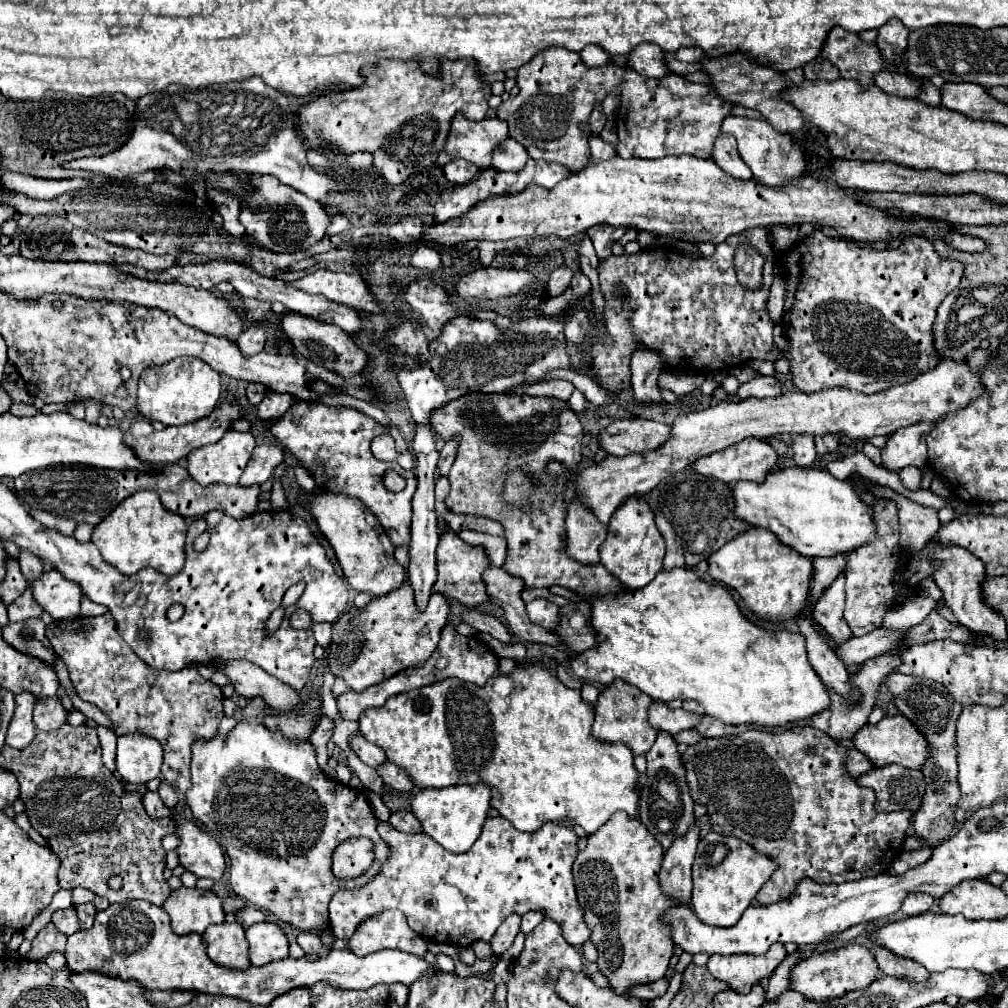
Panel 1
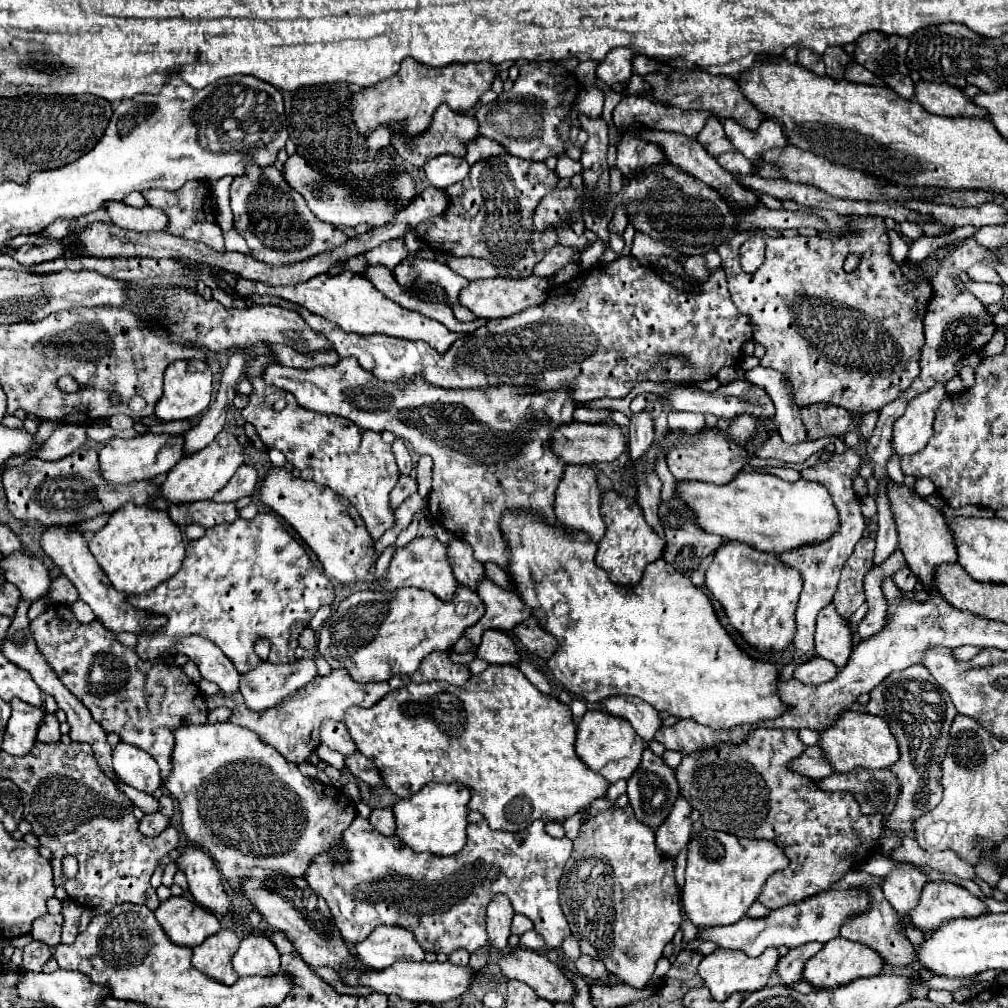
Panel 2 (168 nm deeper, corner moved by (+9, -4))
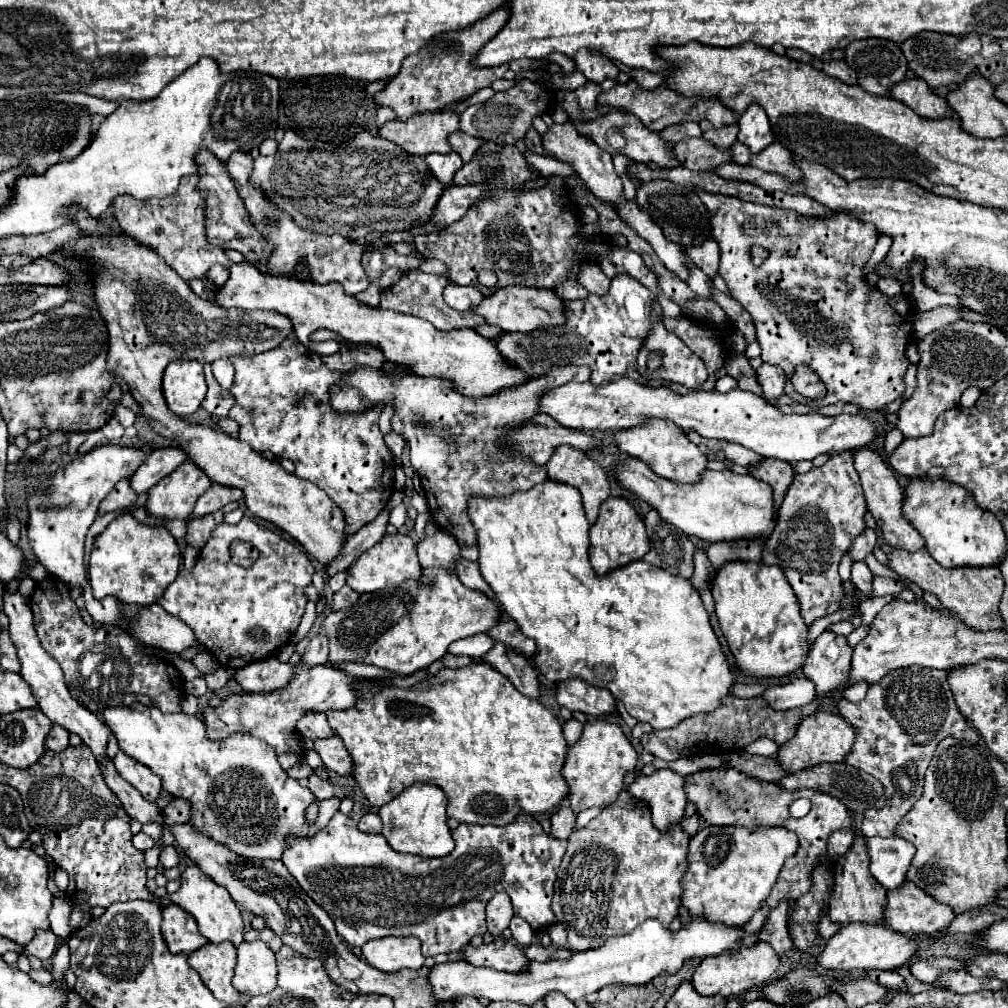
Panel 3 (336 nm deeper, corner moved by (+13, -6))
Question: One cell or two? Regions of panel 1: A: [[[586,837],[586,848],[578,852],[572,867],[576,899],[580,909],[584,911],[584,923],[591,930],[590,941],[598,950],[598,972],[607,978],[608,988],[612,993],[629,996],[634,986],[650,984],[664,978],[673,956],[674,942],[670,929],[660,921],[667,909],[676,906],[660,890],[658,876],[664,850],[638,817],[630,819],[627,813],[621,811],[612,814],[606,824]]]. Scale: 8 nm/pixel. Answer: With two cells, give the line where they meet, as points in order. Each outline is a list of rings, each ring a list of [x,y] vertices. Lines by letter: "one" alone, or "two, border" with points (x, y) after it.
A: one

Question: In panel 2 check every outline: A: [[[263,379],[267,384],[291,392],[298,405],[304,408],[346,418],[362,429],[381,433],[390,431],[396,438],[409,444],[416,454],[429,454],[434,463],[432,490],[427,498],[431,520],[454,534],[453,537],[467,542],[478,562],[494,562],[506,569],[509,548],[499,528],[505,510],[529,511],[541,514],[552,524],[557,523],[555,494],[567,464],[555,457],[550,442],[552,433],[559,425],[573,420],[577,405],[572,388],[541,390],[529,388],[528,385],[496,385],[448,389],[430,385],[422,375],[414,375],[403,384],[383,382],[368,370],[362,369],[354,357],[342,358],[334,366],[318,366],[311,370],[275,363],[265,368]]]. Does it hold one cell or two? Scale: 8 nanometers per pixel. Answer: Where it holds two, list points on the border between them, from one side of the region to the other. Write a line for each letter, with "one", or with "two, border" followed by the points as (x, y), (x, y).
A: one

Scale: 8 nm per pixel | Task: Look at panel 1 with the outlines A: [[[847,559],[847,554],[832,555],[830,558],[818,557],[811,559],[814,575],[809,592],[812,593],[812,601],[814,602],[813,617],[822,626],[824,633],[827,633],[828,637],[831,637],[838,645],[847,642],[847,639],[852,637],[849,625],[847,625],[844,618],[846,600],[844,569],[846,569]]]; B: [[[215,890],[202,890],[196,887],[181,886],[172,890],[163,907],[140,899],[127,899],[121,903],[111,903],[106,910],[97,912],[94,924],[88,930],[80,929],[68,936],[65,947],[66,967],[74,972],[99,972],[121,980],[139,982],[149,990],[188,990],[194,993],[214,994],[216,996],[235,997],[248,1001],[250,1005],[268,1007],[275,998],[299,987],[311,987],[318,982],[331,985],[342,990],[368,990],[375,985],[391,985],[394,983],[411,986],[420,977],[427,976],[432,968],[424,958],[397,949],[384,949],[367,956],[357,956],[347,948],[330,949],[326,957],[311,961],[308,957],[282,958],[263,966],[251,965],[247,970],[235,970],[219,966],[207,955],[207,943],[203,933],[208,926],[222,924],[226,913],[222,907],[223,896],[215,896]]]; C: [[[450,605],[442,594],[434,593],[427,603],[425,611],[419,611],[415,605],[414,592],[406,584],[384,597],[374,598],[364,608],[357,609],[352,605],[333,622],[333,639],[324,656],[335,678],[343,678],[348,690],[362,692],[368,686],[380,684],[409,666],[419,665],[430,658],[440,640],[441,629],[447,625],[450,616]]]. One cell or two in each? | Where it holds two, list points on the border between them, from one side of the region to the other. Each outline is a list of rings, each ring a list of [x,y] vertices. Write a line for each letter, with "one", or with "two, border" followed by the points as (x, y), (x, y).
A: two, border (843, 573), (818, 596), (815, 602)
B: two, border (163, 907), (162, 909), (168, 915), (170, 927), (176, 933), (194, 932), (201, 935)
C: one

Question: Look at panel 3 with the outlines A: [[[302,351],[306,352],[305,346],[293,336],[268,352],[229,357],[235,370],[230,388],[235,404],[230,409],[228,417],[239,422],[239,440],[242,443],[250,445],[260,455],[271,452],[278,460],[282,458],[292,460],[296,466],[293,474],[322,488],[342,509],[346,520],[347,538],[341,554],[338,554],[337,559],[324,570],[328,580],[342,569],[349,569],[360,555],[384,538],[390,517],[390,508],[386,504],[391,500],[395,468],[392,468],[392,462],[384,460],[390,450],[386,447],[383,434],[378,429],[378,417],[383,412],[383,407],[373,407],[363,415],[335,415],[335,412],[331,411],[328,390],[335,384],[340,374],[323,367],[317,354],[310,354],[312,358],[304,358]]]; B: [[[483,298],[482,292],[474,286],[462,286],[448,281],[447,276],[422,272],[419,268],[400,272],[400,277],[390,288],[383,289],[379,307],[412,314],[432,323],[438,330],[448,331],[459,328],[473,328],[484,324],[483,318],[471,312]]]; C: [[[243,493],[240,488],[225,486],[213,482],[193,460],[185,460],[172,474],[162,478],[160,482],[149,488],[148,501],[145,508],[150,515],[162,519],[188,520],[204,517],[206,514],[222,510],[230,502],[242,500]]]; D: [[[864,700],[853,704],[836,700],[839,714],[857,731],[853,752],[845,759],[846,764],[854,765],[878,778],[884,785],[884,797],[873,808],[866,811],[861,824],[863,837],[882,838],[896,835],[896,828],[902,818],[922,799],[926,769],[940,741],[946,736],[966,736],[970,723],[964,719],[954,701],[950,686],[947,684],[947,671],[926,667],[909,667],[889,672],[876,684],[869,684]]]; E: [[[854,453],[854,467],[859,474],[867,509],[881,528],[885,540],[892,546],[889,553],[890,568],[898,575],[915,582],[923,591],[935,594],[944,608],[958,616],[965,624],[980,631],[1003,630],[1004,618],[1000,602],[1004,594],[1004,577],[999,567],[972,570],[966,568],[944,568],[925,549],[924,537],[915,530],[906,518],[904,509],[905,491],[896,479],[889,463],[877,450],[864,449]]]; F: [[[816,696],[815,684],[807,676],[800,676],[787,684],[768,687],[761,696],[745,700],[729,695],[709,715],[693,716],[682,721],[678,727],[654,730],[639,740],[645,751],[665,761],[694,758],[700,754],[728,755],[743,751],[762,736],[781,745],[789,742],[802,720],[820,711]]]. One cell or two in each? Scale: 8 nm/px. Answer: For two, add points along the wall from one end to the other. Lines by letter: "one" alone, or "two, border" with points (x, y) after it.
A: two, border (386, 505), (374, 519), (354, 533), (347, 535)
B: two, border (449, 281), (442, 288), (442, 298), (445, 303), (457, 311), (470, 310)
C: two, border (213, 482), (195, 502), (189, 518)
D: one
E: two, border (892, 549), (899, 548), (911, 552), (917, 549), (924, 549)
F: two, border (760, 697), (772, 707), (783, 710), (808, 703), (814, 699)

